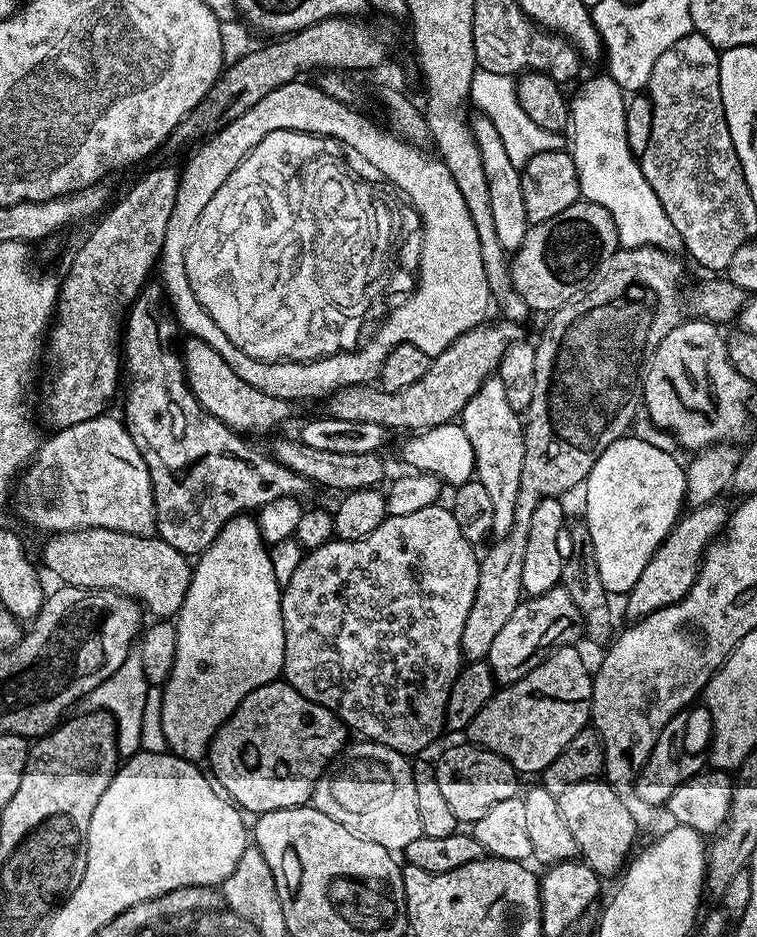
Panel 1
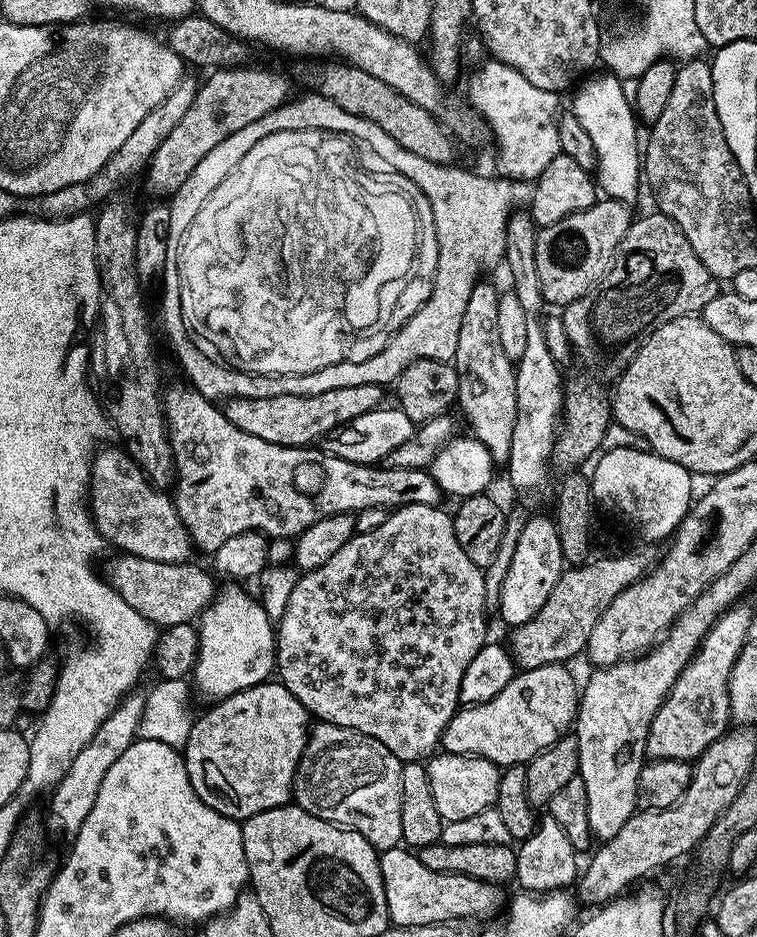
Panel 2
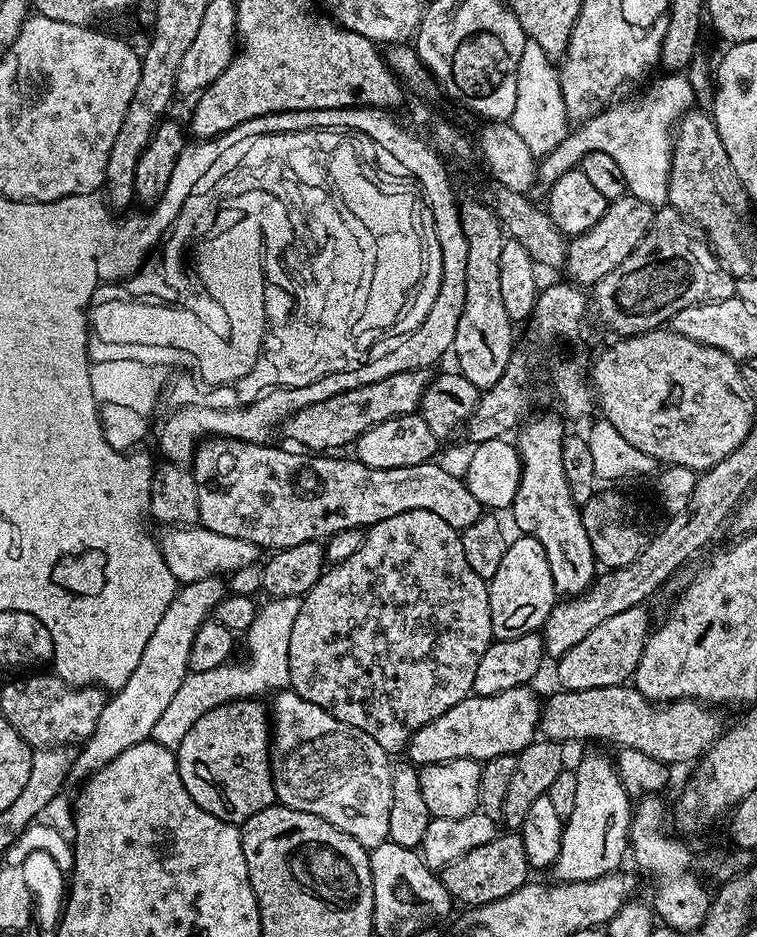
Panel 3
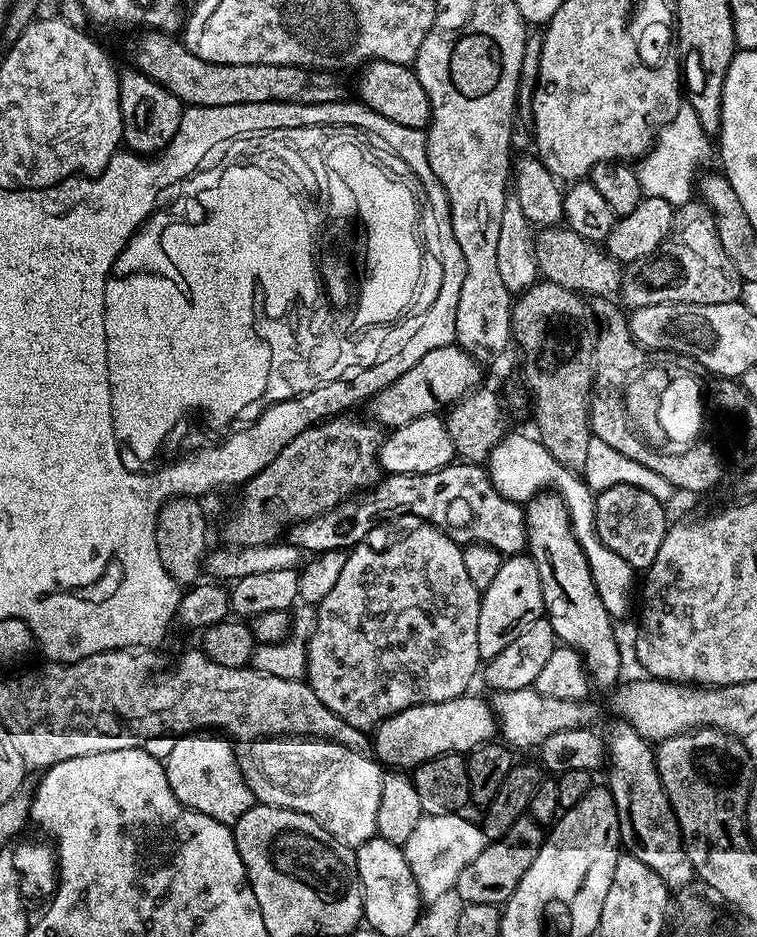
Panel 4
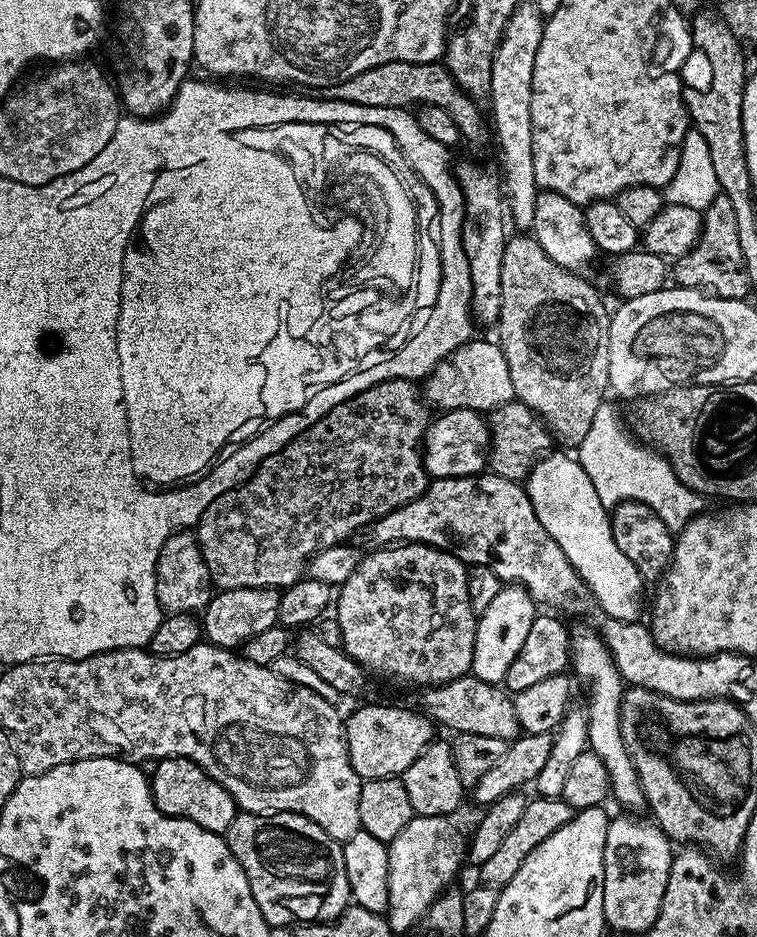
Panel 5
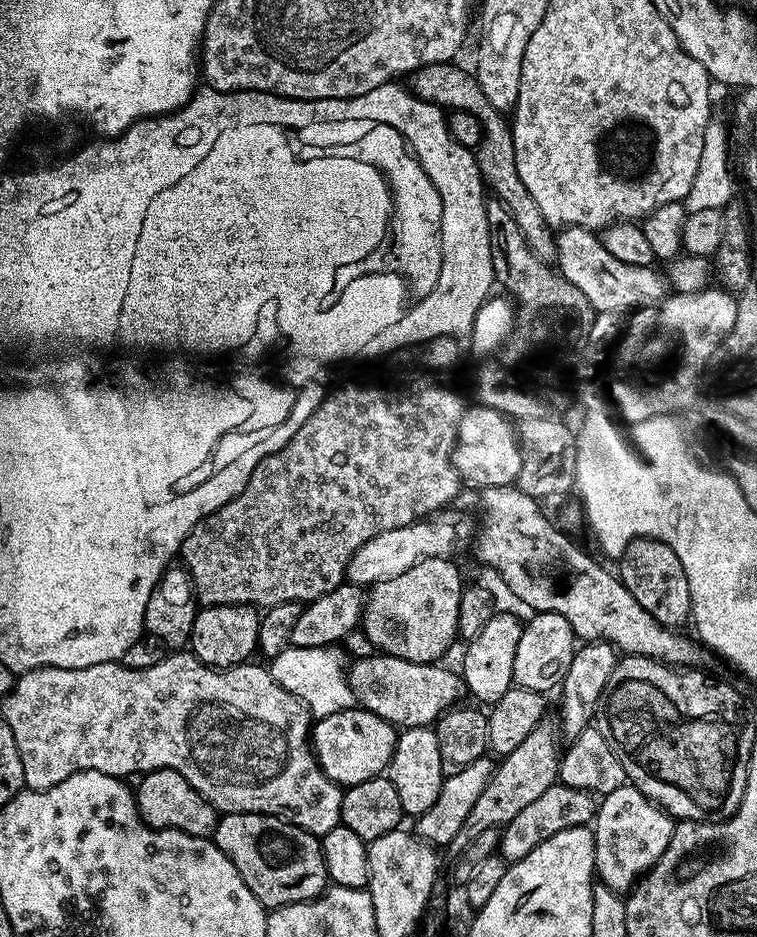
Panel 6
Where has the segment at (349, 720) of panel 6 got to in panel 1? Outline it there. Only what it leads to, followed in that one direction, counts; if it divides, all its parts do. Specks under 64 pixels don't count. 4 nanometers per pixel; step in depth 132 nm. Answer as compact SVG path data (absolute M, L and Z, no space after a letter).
M576 646L555 649L551 654L545 655L544 661L534 670L530 670L530 674L523 676L518 682L501 687L493 694L490 702L486 702L486 706L478 710L466 730L467 735L472 735L469 736L471 743L489 748L491 752L506 758L520 774L539 774L546 766L550 766L550 762L554 762L554 758L558 758L558 754L566 750L566 742L570 742L574 734L590 724L593 673L590 668L588 672L578 649Z

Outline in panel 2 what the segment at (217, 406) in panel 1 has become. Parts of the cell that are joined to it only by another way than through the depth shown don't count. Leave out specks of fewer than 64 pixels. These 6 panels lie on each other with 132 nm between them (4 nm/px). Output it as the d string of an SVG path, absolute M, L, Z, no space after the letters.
M363 384L342 386L309 396L281 394L276 397L256 399L238 396L229 399L223 405L222 411L225 418L234 422L234 426L238 426L238 430L246 430L246 434L254 434L254 438L263 438L266 442L291 448L302 448L323 441L329 432L334 432L343 424L358 418L358 414L366 414L370 410L381 407L385 403L384 392L385 389L381 385Z

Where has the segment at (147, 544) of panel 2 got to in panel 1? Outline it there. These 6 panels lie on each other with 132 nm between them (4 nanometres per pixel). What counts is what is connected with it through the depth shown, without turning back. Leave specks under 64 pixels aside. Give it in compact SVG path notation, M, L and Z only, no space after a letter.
M105 414L98 418L90 418L90 422L78 422L78 426L70 426L62 428L51 433L52 437L48 441L41 443L37 447L35 456L32 457L30 463L25 467L22 475L19 477L18 483L14 488L14 508L21 512L30 523L38 528L42 528L46 534L55 534L58 532L73 532L79 528L105 528L106 530L118 530L126 534L134 534L142 536L151 533L156 527L156 503L154 502L154 494L152 493L152 483L150 482L150 470L146 466L146 462L142 458L142 454L138 450L138 446L134 446L134 438L130 438L128 433L128 425L123 419L112 417L112 414Z

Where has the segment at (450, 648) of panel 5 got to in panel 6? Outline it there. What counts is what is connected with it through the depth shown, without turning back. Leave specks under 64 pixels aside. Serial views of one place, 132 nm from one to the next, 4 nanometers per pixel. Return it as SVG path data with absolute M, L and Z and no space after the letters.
M426 558L396 578L386 578L386 582L378 582L367 589L362 633L376 647L373 649L377 653L406 658L419 664L435 664L441 659L440 655L451 646L452 639L458 636L458 602L462 583L460 572L452 563L451 559Z

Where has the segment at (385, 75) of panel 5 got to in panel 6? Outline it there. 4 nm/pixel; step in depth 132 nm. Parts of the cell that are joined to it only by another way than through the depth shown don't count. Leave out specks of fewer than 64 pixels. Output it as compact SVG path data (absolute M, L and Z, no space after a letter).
M456 62L446 64L424 64L411 73L410 91L420 100L431 104L439 104L445 110L457 112L466 110L478 118L484 133L480 145L474 149L480 176L484 179L487 191L508 207L508 212L514 222L518 224L525 242L530 250L542 262L551 265L556 258L556 237L553 229L545 225L542 210L538 210L538 202L530 198L530 190L522 186L522 178L518 178L518 166L514 162L514 140L512 125L506 119L505 113L490 106L486 94L482 94L482 86L478 86L475 75L464 68L459 68Z

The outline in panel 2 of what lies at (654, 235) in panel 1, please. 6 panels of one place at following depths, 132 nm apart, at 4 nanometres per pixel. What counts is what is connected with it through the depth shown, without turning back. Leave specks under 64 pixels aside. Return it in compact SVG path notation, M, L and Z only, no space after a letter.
M593 75L575 89L571 115L582 122L582 130L586 130L586 134L590 134L590 142L594 142L594 179L599 191L613 200L632 202L640 184L642 188L642 144L636 141L638 120L620 77L603 75Z

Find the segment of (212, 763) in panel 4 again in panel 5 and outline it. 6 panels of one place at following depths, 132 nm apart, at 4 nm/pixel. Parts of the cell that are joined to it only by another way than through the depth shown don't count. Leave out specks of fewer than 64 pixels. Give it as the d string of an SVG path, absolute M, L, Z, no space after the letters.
M168 756L155 765L150 772L152 797L167 816L180 816L183 820L198 822L211 832L227 833L230 822L234 822L238 811L234 798L214 778L210 778L193 760L185 756Z

